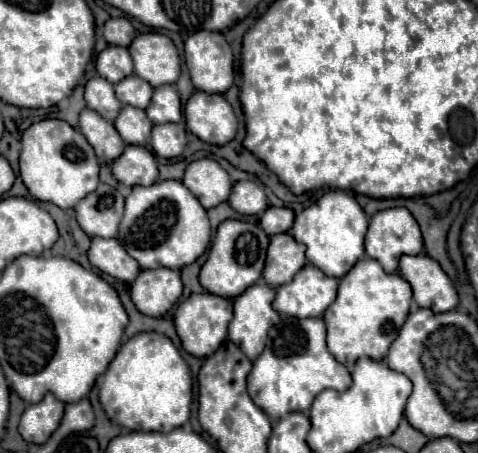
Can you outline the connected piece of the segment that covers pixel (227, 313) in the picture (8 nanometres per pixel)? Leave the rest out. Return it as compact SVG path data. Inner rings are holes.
M208 292L192 294L186 302L182 302L178 306L178 310L174 314L176 332L182 340L184 350L198 358L212 356L222 346L222 342L226 340L226 334L228 334L230 320L232 320L232 300L220 298L220 296L214 296Z

